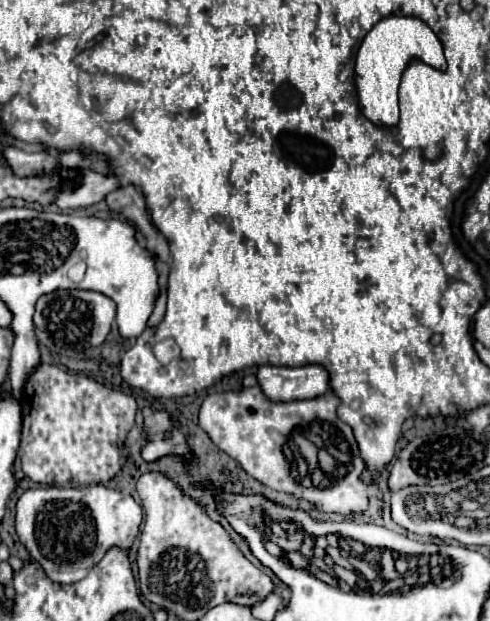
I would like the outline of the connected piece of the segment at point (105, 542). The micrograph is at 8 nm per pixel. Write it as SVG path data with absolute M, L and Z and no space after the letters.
M41 484L39 487L26 490L16 504L16 532L22 546L28 550L34 562L42 566L46 576L54 582L68 584L82 580L96 562L112 548L120 546L120 550L130 550L134 538L138 536L142 522L142 508L136 504L132 496L124 496L118 490L106 488L102 484L88 488L56 488L56 486Z

